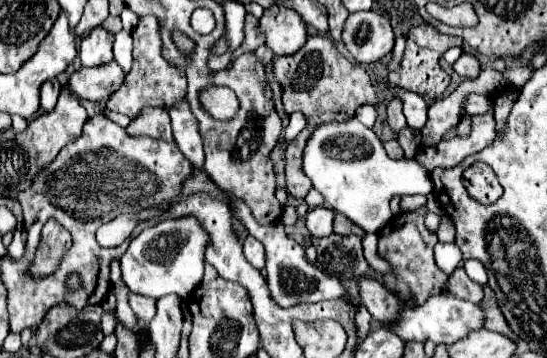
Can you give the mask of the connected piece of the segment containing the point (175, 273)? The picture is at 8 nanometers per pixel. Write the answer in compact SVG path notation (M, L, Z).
M193 217L167 219L153 227L145 227L129 245L121 257L121 277L131 293L159 299L169 293L177 293L187 299L203 277L203 251L207 245L207 233Z

